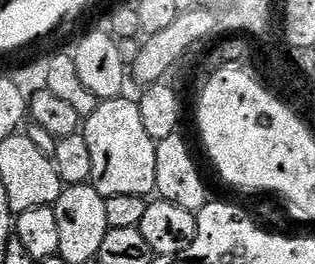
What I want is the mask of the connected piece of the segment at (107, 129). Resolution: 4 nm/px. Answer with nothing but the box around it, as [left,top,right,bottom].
[83,97,158,199]

